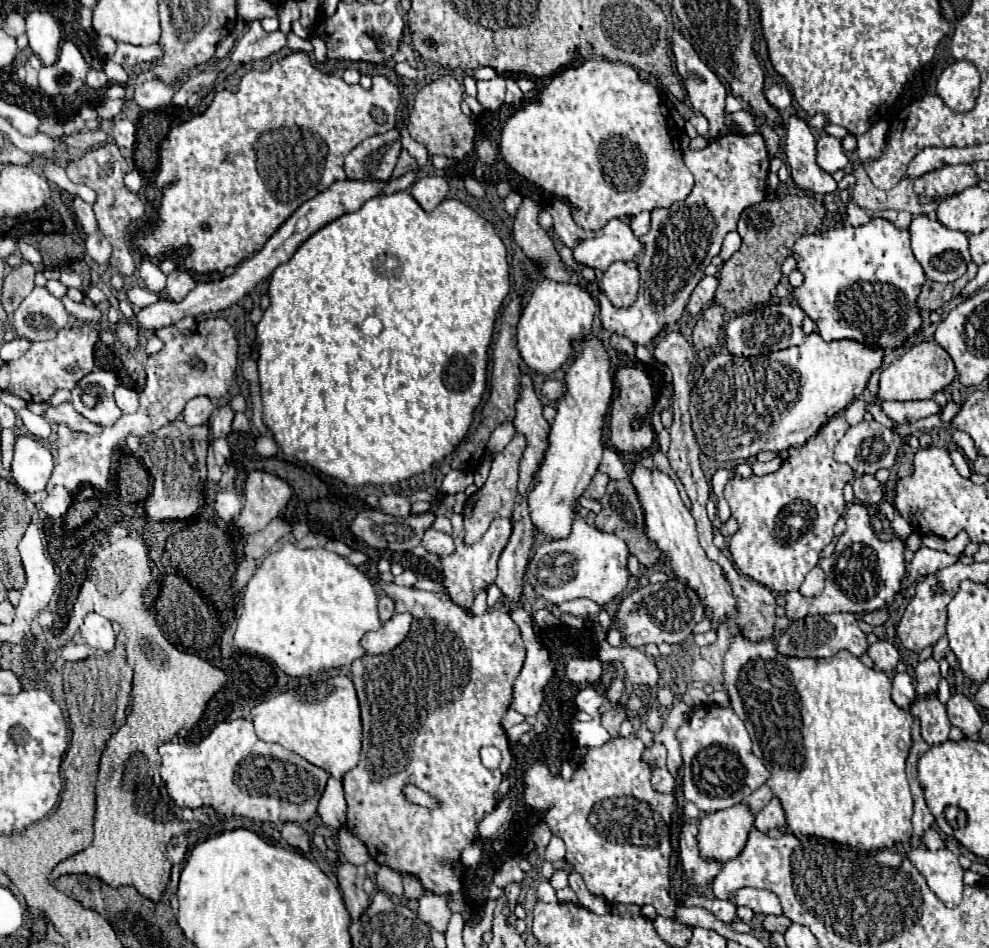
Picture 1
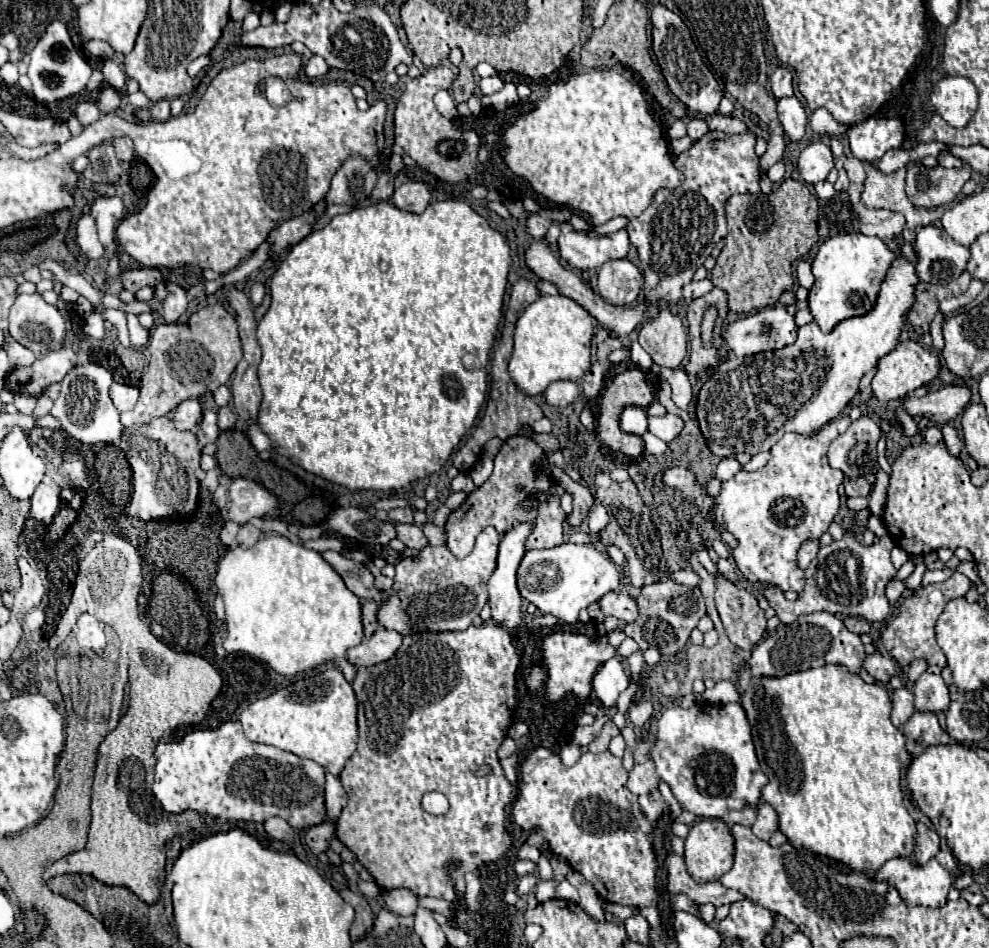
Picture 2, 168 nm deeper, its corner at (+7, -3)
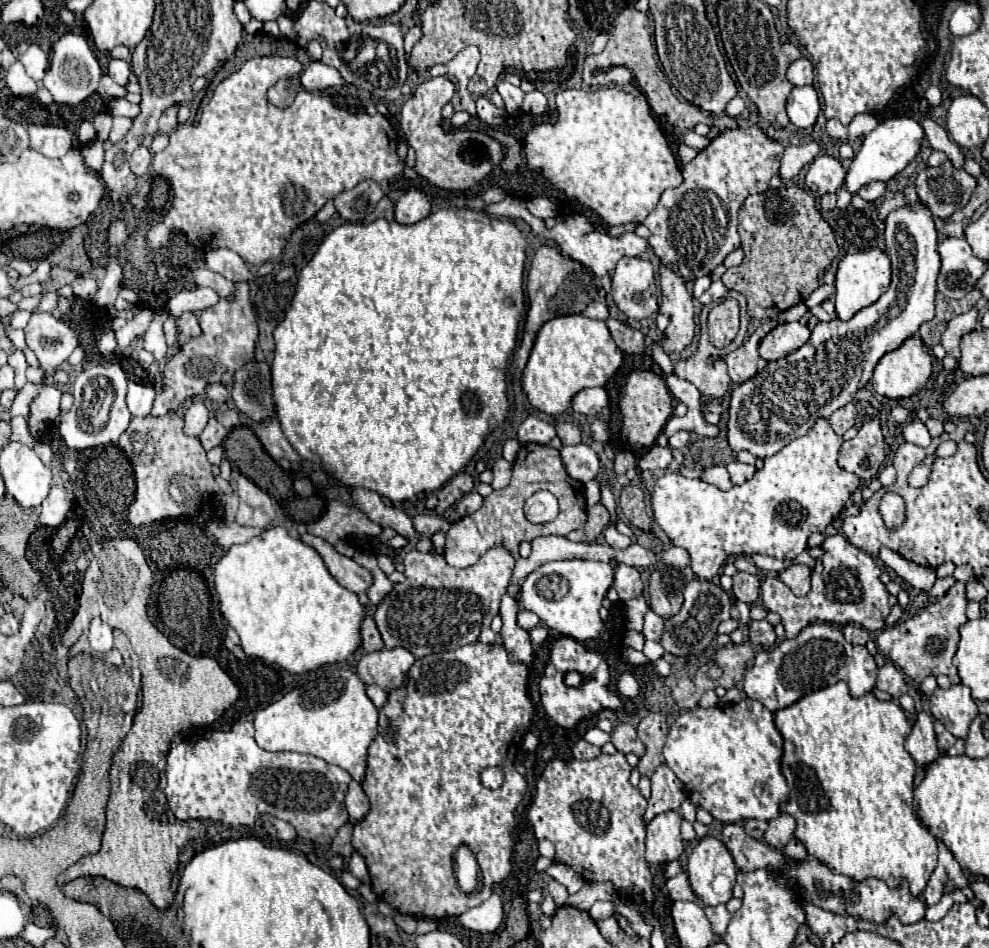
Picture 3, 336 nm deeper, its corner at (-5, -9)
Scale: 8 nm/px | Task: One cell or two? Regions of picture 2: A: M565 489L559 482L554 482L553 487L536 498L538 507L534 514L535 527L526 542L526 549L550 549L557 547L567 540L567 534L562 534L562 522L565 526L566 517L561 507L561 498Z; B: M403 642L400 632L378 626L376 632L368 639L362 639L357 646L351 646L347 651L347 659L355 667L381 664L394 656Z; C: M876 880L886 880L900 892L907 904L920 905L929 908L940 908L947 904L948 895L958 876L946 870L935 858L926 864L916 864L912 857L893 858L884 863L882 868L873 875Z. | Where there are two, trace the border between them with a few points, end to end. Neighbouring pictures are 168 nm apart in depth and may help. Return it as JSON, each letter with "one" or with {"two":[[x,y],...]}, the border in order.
{"A":"one","B":"one","C":"one"}

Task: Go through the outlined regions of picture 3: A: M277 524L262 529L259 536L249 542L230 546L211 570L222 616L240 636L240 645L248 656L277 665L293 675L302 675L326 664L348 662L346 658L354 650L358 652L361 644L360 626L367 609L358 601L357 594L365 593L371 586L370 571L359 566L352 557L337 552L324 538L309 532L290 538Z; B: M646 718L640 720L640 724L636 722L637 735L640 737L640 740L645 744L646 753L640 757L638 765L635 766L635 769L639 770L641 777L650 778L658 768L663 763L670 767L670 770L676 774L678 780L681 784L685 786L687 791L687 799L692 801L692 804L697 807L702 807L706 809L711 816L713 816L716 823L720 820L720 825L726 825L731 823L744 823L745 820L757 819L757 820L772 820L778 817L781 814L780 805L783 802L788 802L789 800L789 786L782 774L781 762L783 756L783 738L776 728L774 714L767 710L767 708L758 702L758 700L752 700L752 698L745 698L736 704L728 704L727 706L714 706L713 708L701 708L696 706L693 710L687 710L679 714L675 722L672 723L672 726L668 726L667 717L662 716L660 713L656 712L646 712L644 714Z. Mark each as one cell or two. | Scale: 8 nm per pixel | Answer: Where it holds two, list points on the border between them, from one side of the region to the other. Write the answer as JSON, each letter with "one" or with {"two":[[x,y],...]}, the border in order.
{"A":{"two":[[298,536],[299,539],[309,545],[319,555],[327,570],[342,585],[356,595]]},"B":{"two":[[669,726],[662,747],[662,756],[665,762]]}}

